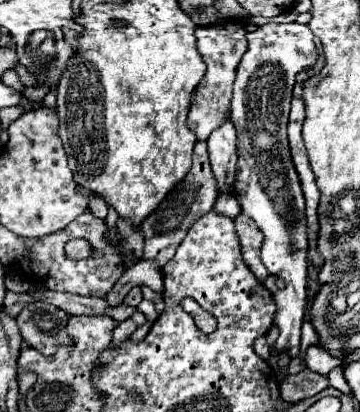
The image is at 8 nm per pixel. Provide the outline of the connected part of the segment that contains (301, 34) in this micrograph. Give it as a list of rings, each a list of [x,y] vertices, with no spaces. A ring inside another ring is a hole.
[[[267,22],[257,26],[247,36],[247,52],[243,54],[237,78],[233,84],[233,98],[231,98],[231,120],[237,128],[237,172],[233,184],[233,196],[241,206],[241,214],[253,218],[257,228],[263,232],[261,244],[261,262],[269,270],[269,274],[283,278],[287,284],[283,290],[273,294],[275,300],[275,324],[279,326],[281,334],[275,342],[277,350],[285,350],[291,358],[299,354],[299,340],[301,340],[301,324],[307,310],[307,222],[305,222],[305,198],[301,192],[301,182],[291,162],[289,144],[287,144],[287,120],[289,120],[289,106],[291,106],[291,92],[295,84],[295,74],[307,66],[317,62],[317,46],[313,42],[313,32],[305,24],[275,24]]]

